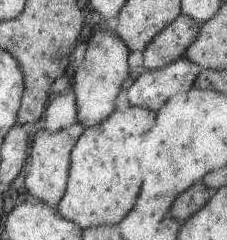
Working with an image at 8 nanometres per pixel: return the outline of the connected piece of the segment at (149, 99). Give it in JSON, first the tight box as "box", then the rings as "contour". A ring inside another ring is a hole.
{"box":[126,57,200,112],"contour":[[[181,57],[164,68],[144,72],[126,90],[129,105],[157,112],[170,96],[193,87],[200,70],[200,66]]]}

